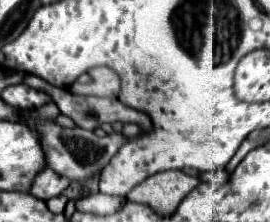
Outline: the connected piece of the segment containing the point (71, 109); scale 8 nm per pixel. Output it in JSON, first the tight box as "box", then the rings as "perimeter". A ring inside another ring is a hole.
{"box":[23,74,150,132],"perimeter":[[[26,74],[23,81],[26,85],[44,90],[50,95],[61,114],[72,118],[76,126],[84,130],[94,130],[104,122],[132,122],[138,124],[144,132],[150,132],[150,118],[142,112],[136,112],[128,106],[122,106],[116,98],[96,98],[96,96],[76,96],[64,88],[54,88],[37,76]]]}

